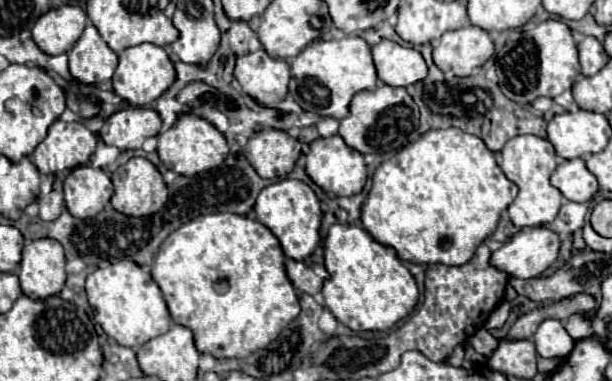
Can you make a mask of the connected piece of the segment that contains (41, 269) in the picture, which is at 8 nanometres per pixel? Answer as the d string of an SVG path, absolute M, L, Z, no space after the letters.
M32 240L24 246L18 272L22 292L34 300L60 294L66 282L64 264L64 248L58 240Z

